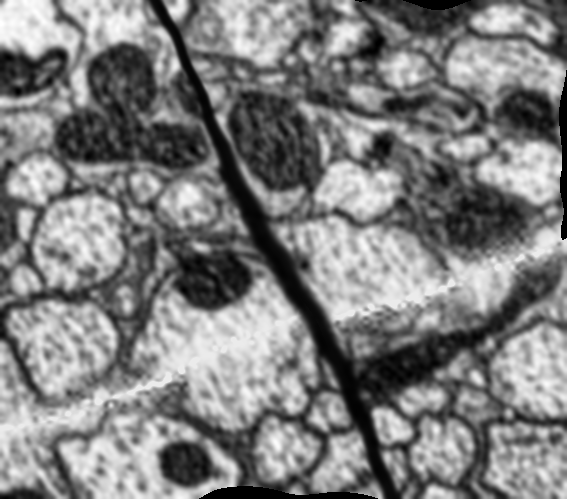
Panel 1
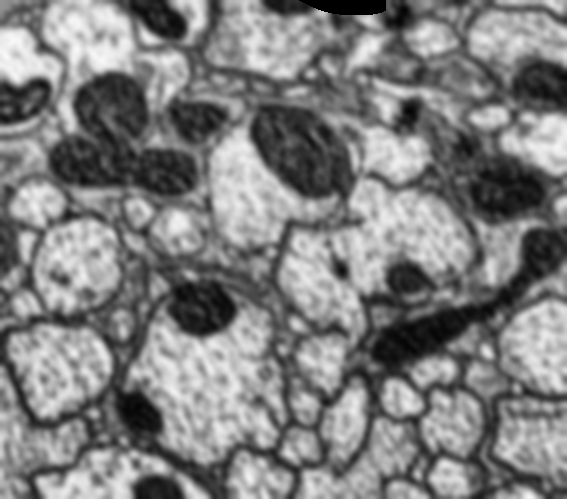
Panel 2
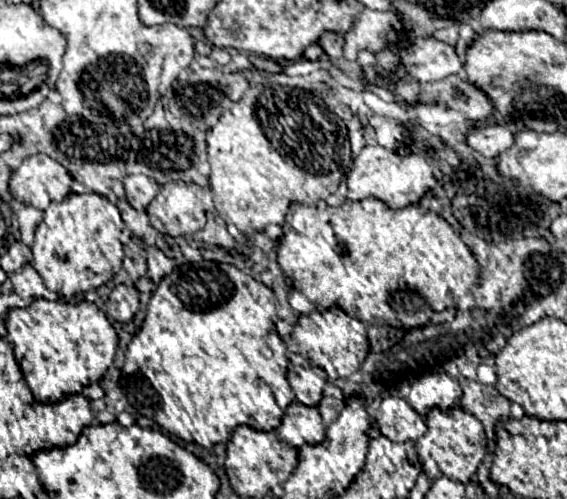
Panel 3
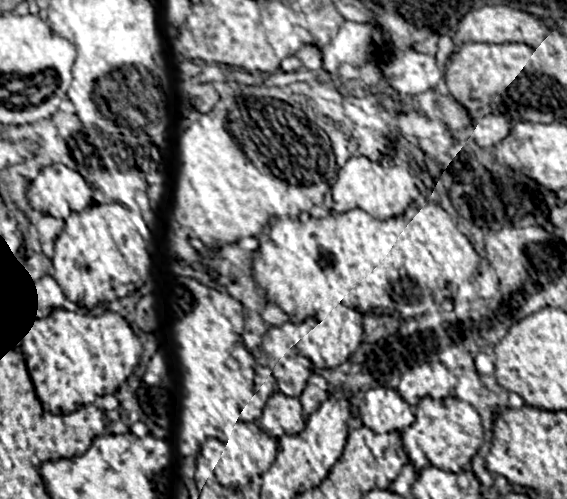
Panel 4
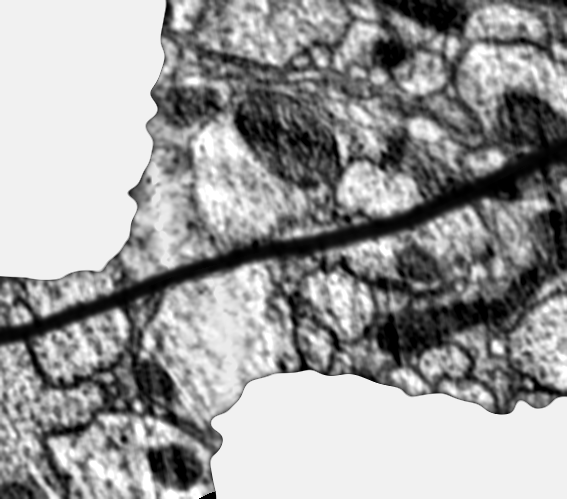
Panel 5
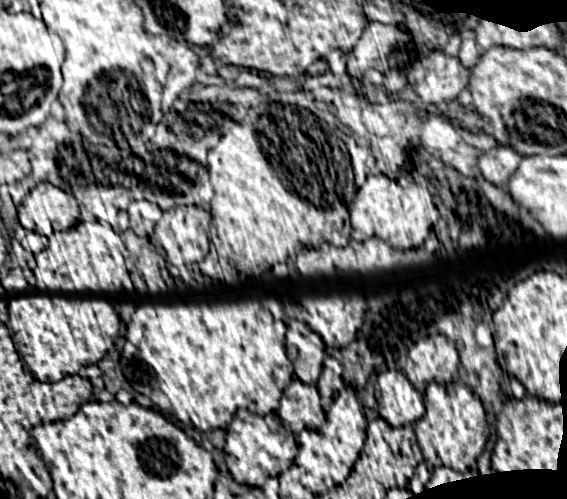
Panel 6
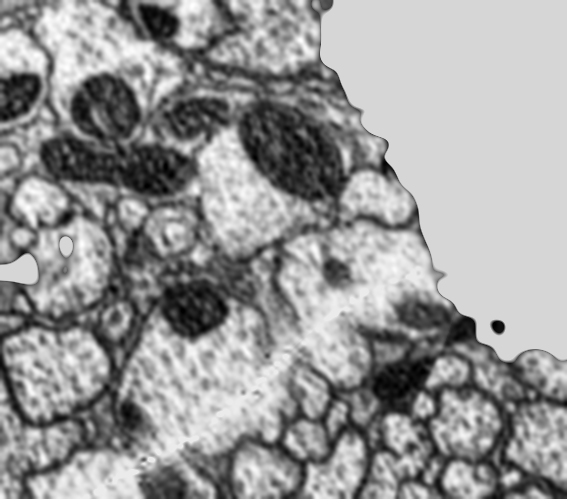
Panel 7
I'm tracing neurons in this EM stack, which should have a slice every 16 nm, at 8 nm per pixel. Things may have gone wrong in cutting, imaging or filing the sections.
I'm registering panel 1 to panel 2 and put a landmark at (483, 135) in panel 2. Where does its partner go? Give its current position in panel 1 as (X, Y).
(462, 165)

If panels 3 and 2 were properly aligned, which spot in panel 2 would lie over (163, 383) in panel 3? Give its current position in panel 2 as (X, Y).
(162, 405)

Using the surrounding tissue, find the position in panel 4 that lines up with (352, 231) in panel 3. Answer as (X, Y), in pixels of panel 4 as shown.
(337, 242)

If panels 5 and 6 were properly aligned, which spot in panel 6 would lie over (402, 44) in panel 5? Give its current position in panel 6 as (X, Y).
(417, 46)

